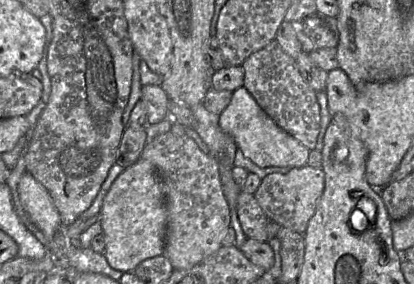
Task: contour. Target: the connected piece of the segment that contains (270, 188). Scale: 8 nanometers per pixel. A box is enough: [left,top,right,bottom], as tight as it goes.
[253,164,324,233]

